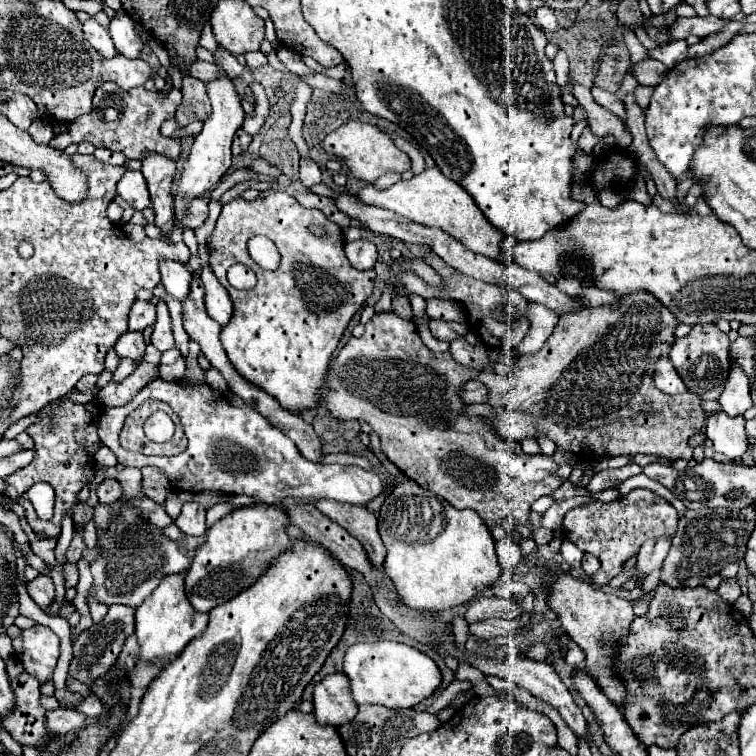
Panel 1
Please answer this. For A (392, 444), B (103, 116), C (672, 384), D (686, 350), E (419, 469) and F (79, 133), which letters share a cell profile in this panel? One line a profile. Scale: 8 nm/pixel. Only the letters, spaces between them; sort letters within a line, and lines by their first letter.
A E
B F
C
D

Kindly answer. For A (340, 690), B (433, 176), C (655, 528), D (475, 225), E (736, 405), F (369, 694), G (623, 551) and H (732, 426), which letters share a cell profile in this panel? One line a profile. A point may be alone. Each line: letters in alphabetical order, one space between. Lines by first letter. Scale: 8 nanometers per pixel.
A
B D
C G
E
F
H

